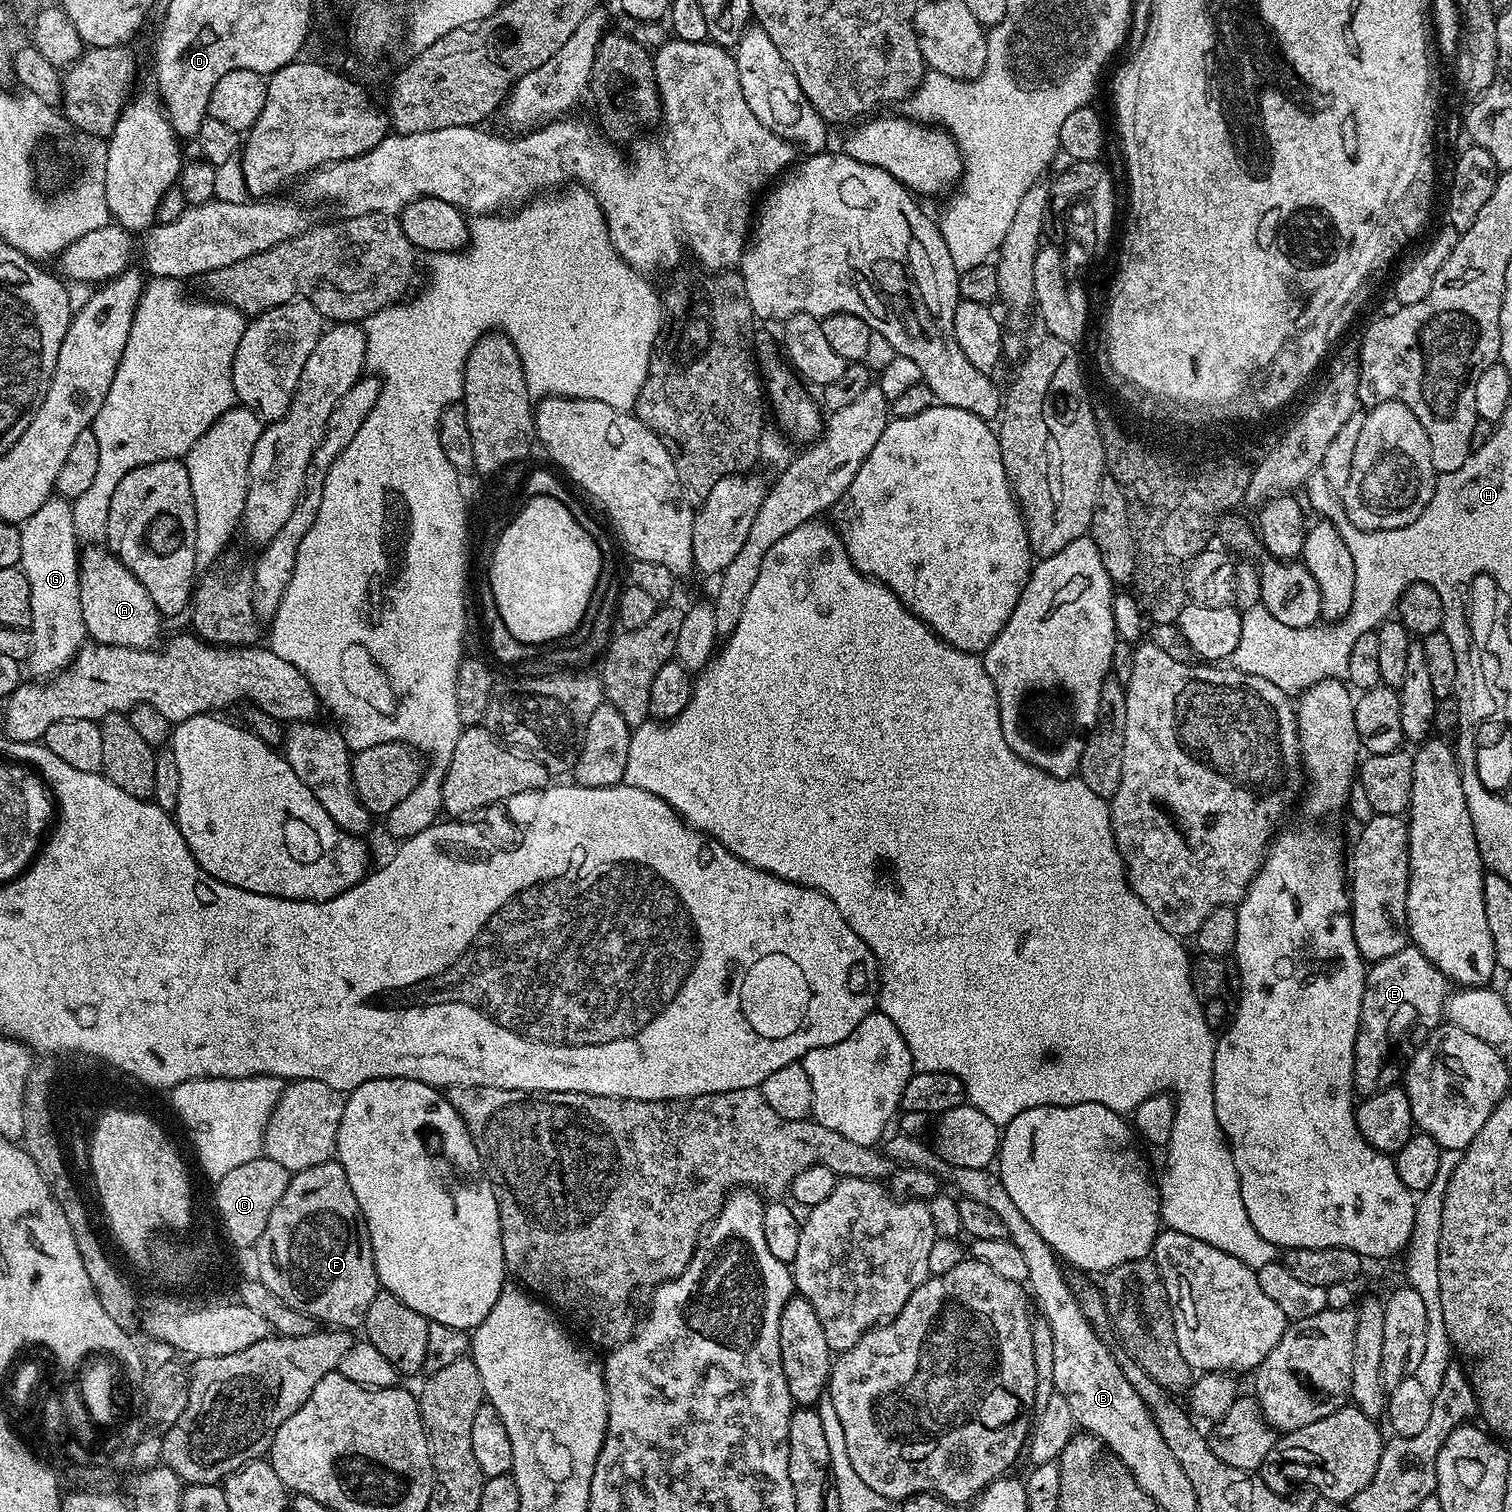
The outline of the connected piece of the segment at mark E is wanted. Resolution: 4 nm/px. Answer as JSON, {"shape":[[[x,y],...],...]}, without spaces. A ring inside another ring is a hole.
{"shape":[[[1415,946],[1398,950],[1398,954],[1390,954],[1390,958],[1377,960],[1367,969],[1360,1007],[1360,1029],[1356,1035],[1356,1057],[1354,1058],[1354,1088],[1361,1097],[1372,1096],[1380,1091],[1382,1087],[1380,1067],[1391,1056],[1396,1056],[1399,1052],[1408,1054],[1413,1051],[1414,1044],[1408,1040],[1423,1041],[1432,1029],[1441,1027],[1445,1019],[1444,998],[1449,991],[1448,977],[1442,975],[1430,962],[1430,958],[1426,958],[1426,954],[1422,954],[1422,950]]]}

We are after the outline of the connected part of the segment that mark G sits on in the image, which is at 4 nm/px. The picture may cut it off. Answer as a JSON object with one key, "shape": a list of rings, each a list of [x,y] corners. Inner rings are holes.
{"shape":[[[54,494],[20,528],[22,554],[19,569],[30,586],[32,649],[26,668],[36,678],[51,678],[72,663],[76,652],[86,643],[82,602],[80,601],[80,554],[74,514],[69,501]]]}

